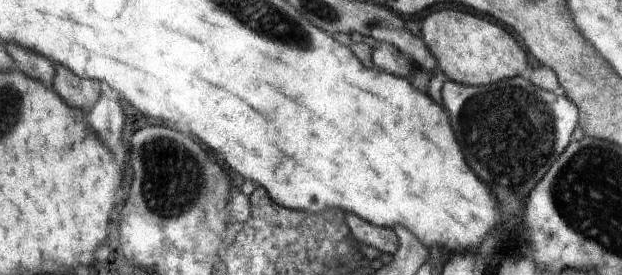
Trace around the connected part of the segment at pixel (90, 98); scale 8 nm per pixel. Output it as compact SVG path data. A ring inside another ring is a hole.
M54 64L55 75L51 85L68 106L90 110L100 98L100 81L98 79L83 79L76 76L70 69L61 64Z

